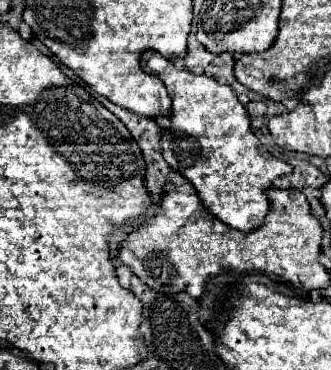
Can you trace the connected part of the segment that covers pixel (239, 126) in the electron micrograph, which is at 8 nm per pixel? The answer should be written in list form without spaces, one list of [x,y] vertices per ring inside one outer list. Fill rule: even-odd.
[[[145,52],[141,68],[163,80],[173,102],[173,126],[161,134],[163,156],[171,170],[183,174],[195,186],[203,204],[221,222],[241,232],[251,232],[263,226],[271,206],[267,190],[275,178],[287,176],[291,166],[271,156],[257,140],[251,132],[247,108],[237,100],[231,86],[223,86],[211,76],[197,76],[187,68],[175,66],[175,62],[165,60],[159,52],[151,52],[149,58]]]

